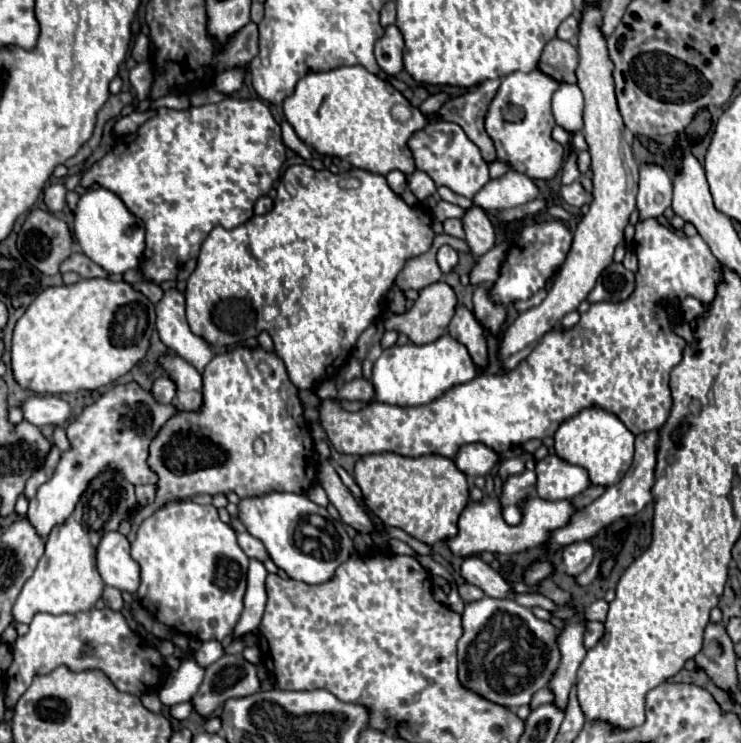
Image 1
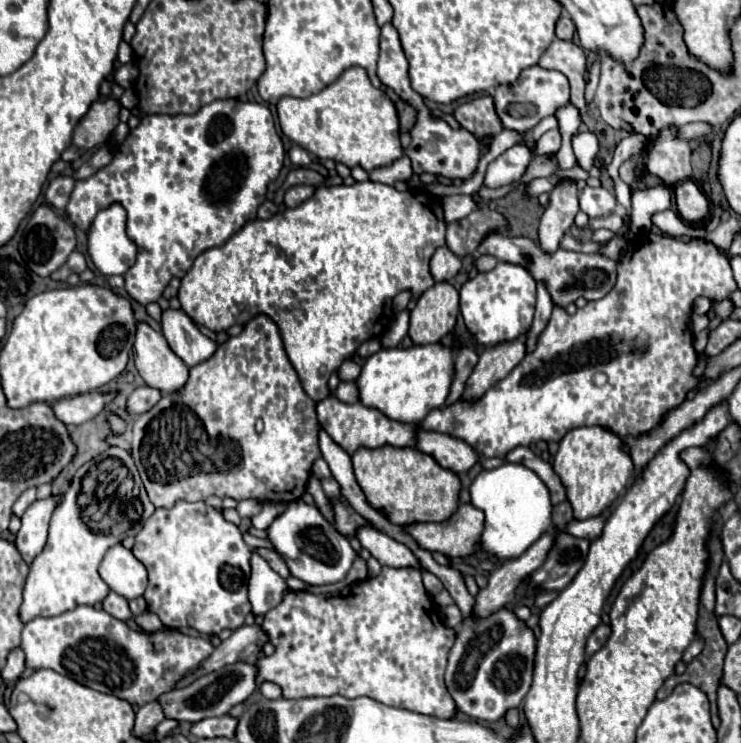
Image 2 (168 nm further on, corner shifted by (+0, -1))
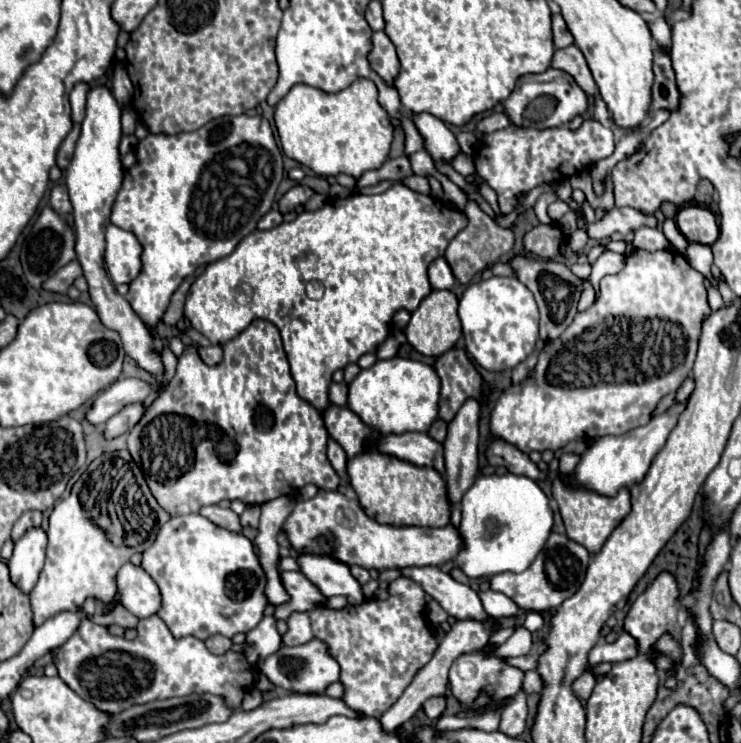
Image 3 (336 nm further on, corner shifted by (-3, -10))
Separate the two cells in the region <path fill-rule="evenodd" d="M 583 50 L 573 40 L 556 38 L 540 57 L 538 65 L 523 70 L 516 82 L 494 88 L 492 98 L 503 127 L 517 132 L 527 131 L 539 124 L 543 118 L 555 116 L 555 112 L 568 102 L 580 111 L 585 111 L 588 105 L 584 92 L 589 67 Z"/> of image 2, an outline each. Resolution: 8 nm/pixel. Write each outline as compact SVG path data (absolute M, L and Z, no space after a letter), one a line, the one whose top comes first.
M556 38L538 61L540 67L560 71L567 77L570 84L570 103L582 112L588 107L584 92L589 68L583 50L573 40Z
M534 65L523 70L516 82L494 88L492 98L503 127L524 132L535 127L543 118L555 116L555 112L570 102L570 84L560 71Z

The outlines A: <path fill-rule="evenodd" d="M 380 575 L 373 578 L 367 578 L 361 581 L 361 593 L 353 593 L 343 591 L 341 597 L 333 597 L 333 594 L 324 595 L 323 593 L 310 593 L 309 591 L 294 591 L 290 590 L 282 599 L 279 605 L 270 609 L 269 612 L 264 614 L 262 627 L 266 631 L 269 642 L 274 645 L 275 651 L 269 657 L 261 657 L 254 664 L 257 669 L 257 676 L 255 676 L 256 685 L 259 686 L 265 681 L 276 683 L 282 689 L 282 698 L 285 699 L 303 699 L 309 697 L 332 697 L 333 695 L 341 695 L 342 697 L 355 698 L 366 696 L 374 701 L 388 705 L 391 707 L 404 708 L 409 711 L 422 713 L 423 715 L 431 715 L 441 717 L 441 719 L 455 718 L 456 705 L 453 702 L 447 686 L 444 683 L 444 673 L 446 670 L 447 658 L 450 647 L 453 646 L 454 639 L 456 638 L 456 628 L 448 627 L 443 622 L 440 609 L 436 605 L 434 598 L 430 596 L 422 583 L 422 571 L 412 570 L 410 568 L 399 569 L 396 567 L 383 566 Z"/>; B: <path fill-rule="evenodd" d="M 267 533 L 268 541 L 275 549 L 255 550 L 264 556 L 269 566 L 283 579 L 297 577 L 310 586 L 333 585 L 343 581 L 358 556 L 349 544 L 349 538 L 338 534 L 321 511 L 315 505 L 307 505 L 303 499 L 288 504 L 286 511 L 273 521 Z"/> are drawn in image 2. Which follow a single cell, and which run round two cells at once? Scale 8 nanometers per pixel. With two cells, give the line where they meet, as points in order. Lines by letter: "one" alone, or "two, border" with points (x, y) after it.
A: one
B: two, border (273, 550), (286, 564), (291, 575)

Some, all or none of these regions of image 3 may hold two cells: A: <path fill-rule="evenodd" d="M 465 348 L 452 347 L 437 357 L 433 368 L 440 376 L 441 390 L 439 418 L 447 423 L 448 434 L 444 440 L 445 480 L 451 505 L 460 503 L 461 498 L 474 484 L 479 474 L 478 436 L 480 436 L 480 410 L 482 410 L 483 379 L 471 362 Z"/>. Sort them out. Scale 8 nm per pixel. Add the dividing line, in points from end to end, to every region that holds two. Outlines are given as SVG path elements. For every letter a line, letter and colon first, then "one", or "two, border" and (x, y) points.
A: two, border (481, 402), (476, 397), (470, 397), (447, 423)

